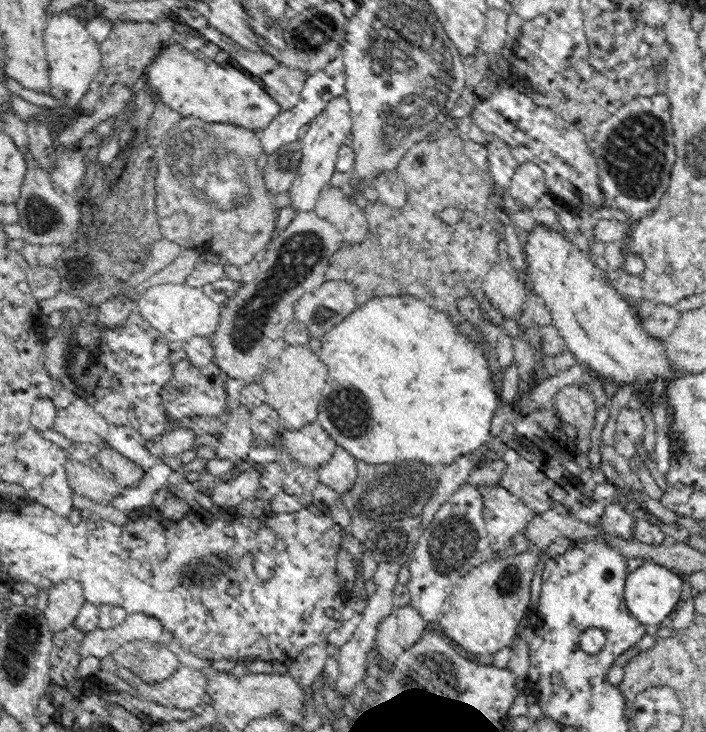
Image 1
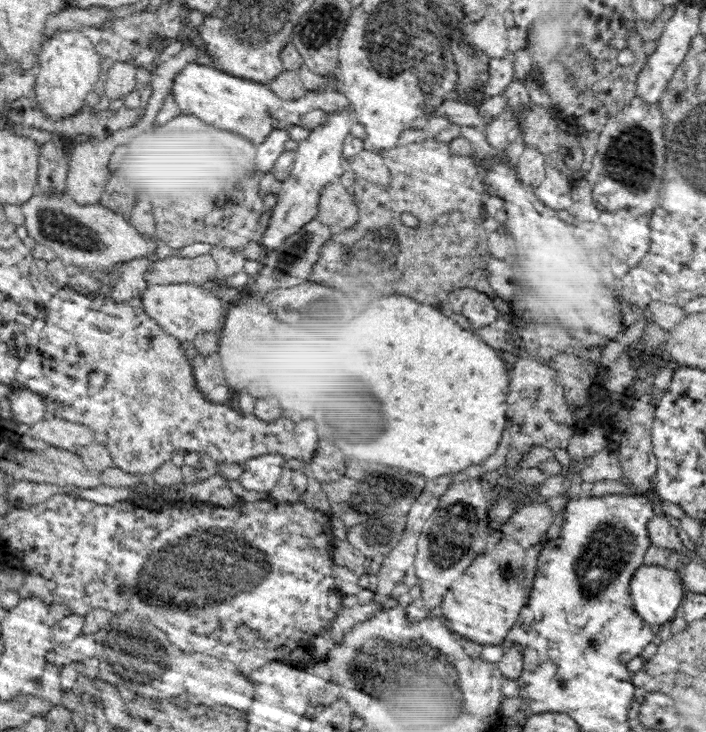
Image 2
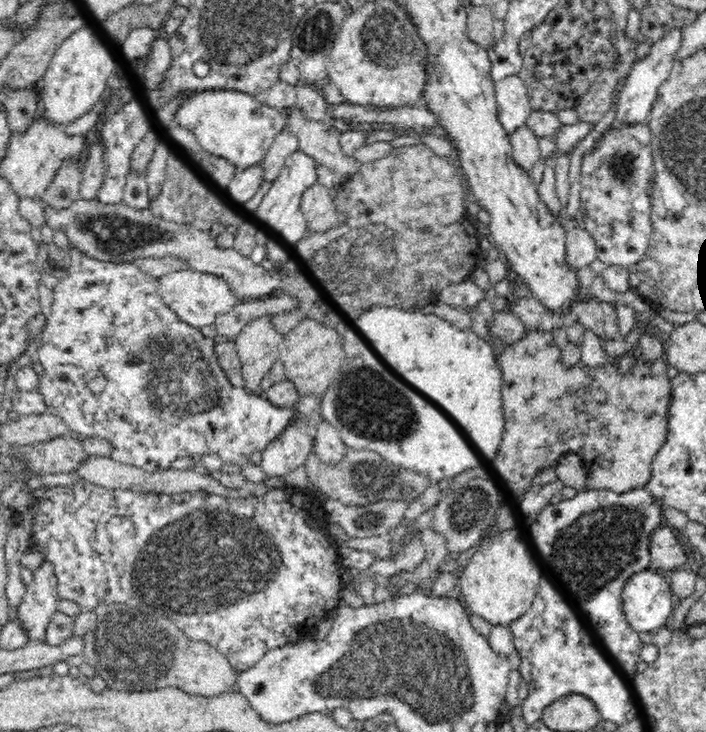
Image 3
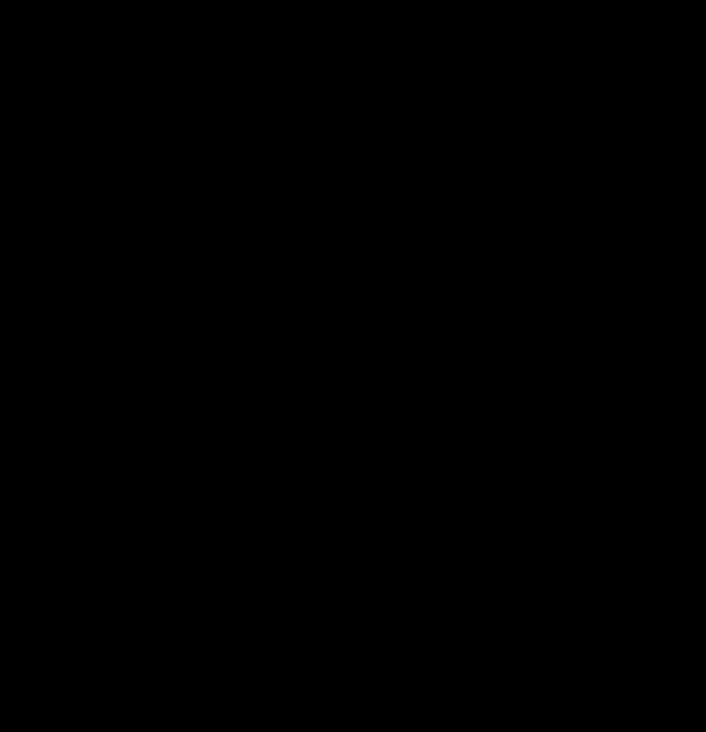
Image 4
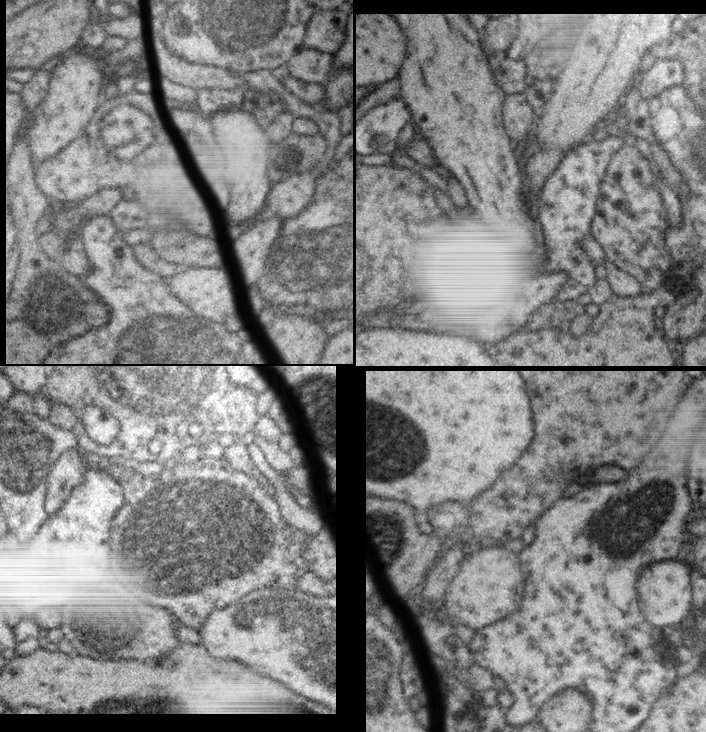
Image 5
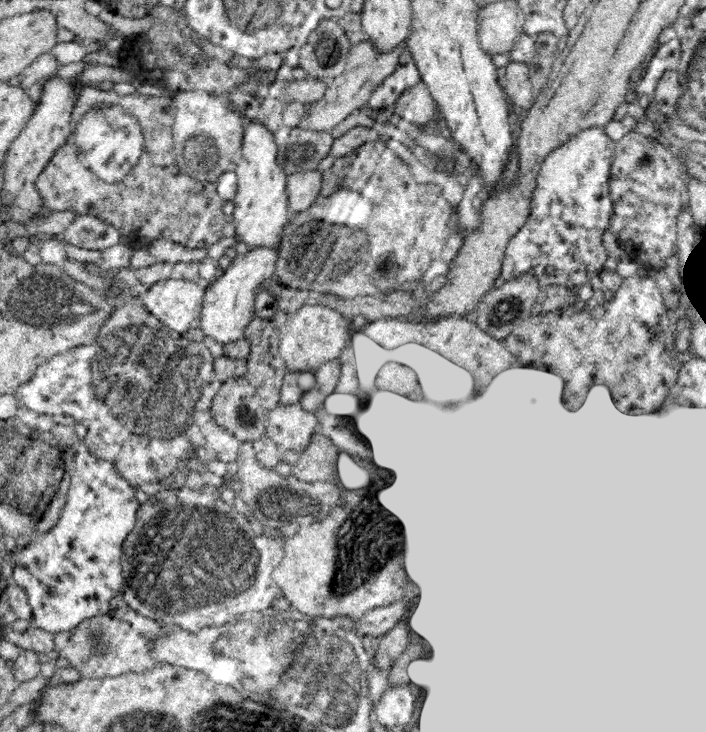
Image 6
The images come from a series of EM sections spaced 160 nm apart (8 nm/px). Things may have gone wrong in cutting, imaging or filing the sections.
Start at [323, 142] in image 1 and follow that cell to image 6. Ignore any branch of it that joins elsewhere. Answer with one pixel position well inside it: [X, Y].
[229, 306]

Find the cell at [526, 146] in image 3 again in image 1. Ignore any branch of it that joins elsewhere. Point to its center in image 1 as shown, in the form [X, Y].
[529, 184]

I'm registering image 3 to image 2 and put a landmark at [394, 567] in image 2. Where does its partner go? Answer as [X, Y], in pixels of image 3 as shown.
[406, 558]

